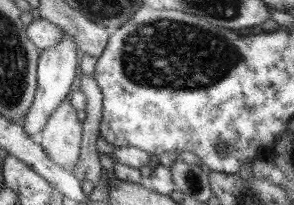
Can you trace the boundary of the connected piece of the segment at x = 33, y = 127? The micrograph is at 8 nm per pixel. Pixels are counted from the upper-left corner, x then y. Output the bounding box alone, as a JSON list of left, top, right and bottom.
[21,32,79,140]

